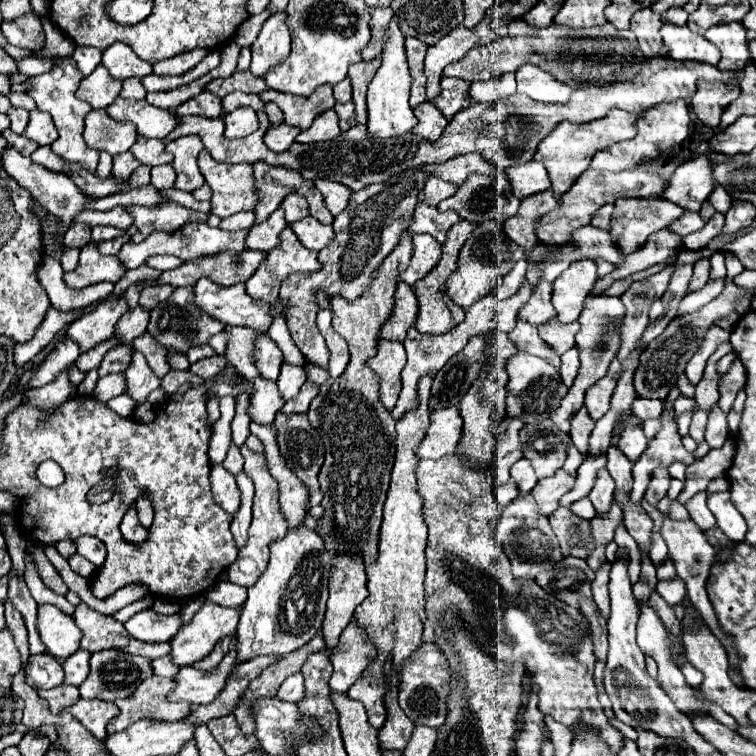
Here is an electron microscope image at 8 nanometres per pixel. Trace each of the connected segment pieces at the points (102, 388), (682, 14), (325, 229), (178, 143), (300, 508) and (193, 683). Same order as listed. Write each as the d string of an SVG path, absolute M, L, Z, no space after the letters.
M110 374L110 376L104 376L98 380L96 388L94 388L94 400L102 400L102 402L108 402L110 398L118 396L118 394L124 394L124 376L122 374Z
M670 8L670 10L664 14L664 20L670 22L670 24L682 26L682 24L686 24L686 20L688 20L688 12L686 12L684 8Z
M312 216L300 220L300 222L294 222L290 226L294 230L294 234L298 236L298 240L310 248L310 250L322 250L326 248L330 242L334 242L334 232L332 232L332 226L326 226L318 220L314 220Z
M182 136L166 146L170 154L174 154L174 170L176 170L176 188L192 192L204 184L204 176L198 168L198 154L204 150L202 140L198 136Z
M251 422L250 432L260 438L264 445L264 454L267 460L270 474L278 480L278 494L280 494L280 510L288 522L288 528L294 528L294 524L300 524L308 510L308 490L304 484L294 476L294 472L286 466L284 458L278 452L276 446L276 432L272 424L260 426Z
M232 648L226 658L220 662L220 666L212 672L196 670L194 666L184 666L176 674L176 688L170 692L168 700L188 700L192 704L208 704L222 692L222 686L226 686L226 676L238 668L240 660L236 656L236 648Z

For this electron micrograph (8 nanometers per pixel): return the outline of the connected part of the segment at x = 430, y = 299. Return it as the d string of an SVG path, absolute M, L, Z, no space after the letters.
M462 220L460 224L456 224L456 226L452 226L450 228L450 232L448 232L448 240L446 240L446 244L442 246L442 250L444 250L444 254L442 254L442 260L438 262L438 266L426 276L426 278L422 278L422 280L418 280L412 288L414 288L414 294L416 294L416 298L418 298L418 302L420 302L420 314L418 314L418 320L416 320L416 330L418 332L422 332L422 334L444 334L444 332L448 332L450 328L454 328L456 324L460 324L462 320L464 320L464 310L462 308L458 308L448 296L446 296L446 280L450 278L450 274L454 274L454 268L458 268L456 266L456 262L458 262L458 252L462 250L462 244L468 240L468 236L470 236L470 232L474 232L474 224L472 222L466 222L466 220Z

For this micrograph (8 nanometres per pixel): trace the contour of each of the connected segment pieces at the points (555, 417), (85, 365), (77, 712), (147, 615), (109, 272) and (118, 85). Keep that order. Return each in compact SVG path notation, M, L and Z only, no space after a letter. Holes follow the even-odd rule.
M588 296L584 310L580 314L580 332L576 334L576 348L580 352L580 370L576 376L576 382L572 384L572 388L568 390L568 394L564 396L562 404L558 410L550 412L552 422L568 432L570 430L570 420L574 418L574 412L578 412L578 408L582 408L584 404L584 392L596 384L602 376L606 376L608 366L612 362L612 358L618 354L620 350L620 340L622 340L622 320L626 316L626 306L622 304L620 298L612 298L612 296ZM578 340L594 340L594 342L578 342Z
M112 338L112 340L108 340L108 342L104 342L102 346L98 346L98 348L92 348L90 352L84 352L78 360L76 360L76 366L78 366L78 370L82 370L82 372L88 372L88 370L92 370L92 368L98 368L98 364L102 362L102 358L104 358L104 354L112 348L112 346L116 346L116 344L120 344L116 338Z
M80 698L70 708L66 708L72 716L76 716L86 730L90 730L96 738L106 736L106 724L118 714L118 706L106 700L86 700Z
M142 610L134 614L126 624L126 630L130 636L142 642L166 642L176 636L180 630L180 618L174 616L164 616L154 610Z
M90 242L86 248L80 250L80 264L76 270L64 274L64 282L74 288L82 288L94 282L118 282L128 270L118 260L118 256L104 256L98 252L96 244Z
M98 64L98 68L80 82L76 96L80 100L86 100L92 108L100 110L100 108L110 106L114 102L114 98L120 94L120 90L122 90L122 82L114 80L106 72L106 68L102 64Z

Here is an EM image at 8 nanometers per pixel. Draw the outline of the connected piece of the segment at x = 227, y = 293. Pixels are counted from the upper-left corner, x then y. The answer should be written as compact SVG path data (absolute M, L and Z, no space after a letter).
M202 278L194 286L194 302L200 310L226 326L248 326L262 334L268 332L268 306L252 300L246 294L244 284L222 288L212 280Z

